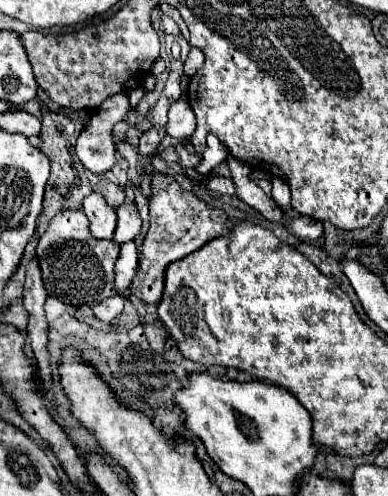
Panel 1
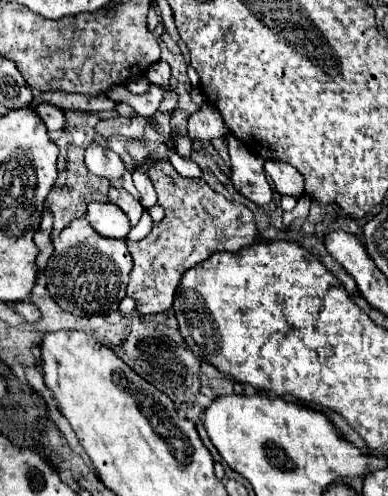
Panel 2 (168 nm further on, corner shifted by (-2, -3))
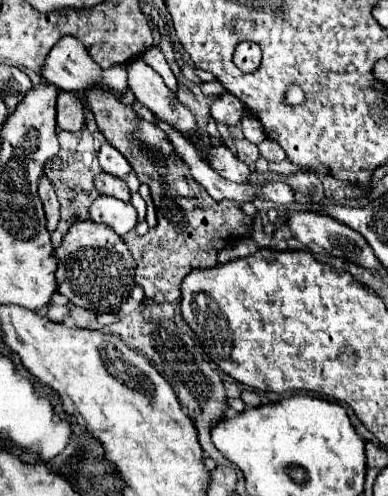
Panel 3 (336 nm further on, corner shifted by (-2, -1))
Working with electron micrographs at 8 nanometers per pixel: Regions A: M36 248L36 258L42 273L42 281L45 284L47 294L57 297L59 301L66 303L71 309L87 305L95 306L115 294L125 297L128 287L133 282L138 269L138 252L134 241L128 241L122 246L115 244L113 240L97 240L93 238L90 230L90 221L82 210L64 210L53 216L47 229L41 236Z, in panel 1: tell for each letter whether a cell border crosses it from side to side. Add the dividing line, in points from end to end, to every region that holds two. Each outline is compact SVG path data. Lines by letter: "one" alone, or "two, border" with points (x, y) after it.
A: two, border (120, 246), (113, 266), (113, 290), (116, 293)

